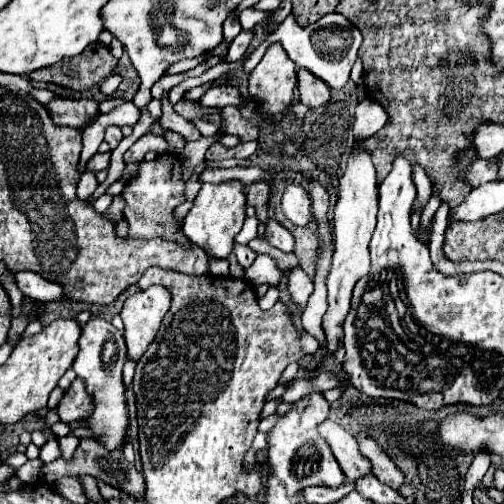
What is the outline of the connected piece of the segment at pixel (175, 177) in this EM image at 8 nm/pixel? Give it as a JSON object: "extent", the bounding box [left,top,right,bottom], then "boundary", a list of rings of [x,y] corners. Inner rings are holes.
{"extent":[122,152,190,247],"boundary":[[[170,152],[160,154],[152,162],[140,162],[138,174],[132,180],[128,180],[122,190],[122,198],[126,202],[124,218],[130,228],[128,238],[134,238],[134,240],[162,238],[162,240],[172,240],[183,247],[188,246],[190,240],[182,232],[182,222],[180,220],[176,222],[174,218],[174,210],[186,200],[182,170],[184,170],[182,160],[178,156],[172,156]]]}

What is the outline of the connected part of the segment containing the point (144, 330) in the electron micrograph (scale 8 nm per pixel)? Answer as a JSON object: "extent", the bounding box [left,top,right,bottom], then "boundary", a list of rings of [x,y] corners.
{"extent":[120,286,170,362],"boundary":[[[150,286],[144,292],[128,298],[120,312],[124,322],[124,340],[128,358],[138,362],[152,344],[164,314],[170,308],[170,292],[162,286]]]}

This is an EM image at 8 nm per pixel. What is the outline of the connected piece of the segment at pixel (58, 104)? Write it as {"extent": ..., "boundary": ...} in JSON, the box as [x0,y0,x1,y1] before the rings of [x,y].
{"extent":[46,98,98,128],"boundary":[[[56,98],[56,100],[50,100],[46,108],[56,126],[70,126],[70,128],[78,128],[98,114],[98,102],[88,98],[84,100]]]}

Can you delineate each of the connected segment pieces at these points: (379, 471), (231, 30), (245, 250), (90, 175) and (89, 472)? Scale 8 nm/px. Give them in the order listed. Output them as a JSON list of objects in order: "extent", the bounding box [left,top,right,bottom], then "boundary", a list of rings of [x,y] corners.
[{"extent":[358,436,404,490],"boundary":[[[358,436],[358,444],[360,444],[360,452],[372,462],[376,478],[382,484],[398,490],[404,484],[404,474],[396,468],[396,464],[378,448],[374,440],[368,440],[366,436]]]},{"extent":[224,10,242,44],"boundary":[[[234,10],[234,12],[224,20],[224,42],[230,44],[240,32],[242,32],[242,28],[240,28],[240,22],[238,22],[238,14],[236,14],[236,10]]]},{"extent":[234,244,258,268],"boundary":[[[234,244],[234,254],[236,254],[238,264],[240,264],[242,268],[250,268],[250,266],[252,266],[252,262],[256,260],[256,256],[258,256],[252,248],[242,246],[242,244]]]},{"extent":[76,170,98,200],"boundary":[[[86,170],[86,172],[82,174],[82,178],[80,178],[80,182],[78,182],[78,190],[76,190],[78,200],[86,200],[96,188],[98,188],[98,182],[96,182],[94,172]]]},{"extent":[40,438,146,502],"boundary":[[[82,438],[80,440],[80,446],[78,450],[74,452],[72,460],[64,460],[62,457],[58,458],[50,464],[42,466],[42,472],[40,472],[40,480],[44,482],[56,482],[64,476],[92,476],[96,480],[102,480],[114,488],[118,488],[120,492],[124,492],[126,496],[134,498],[136,502],[142,500],[144,496],[144,490],[146,490],[146,484],[144,484],[144,476],[136,470],[134,464],[130,464],[126,458],[124,458],[124,452],[122,450],[106,450],[104,444],[96,442],[96,440],[88,440],[88,438]]]}]

